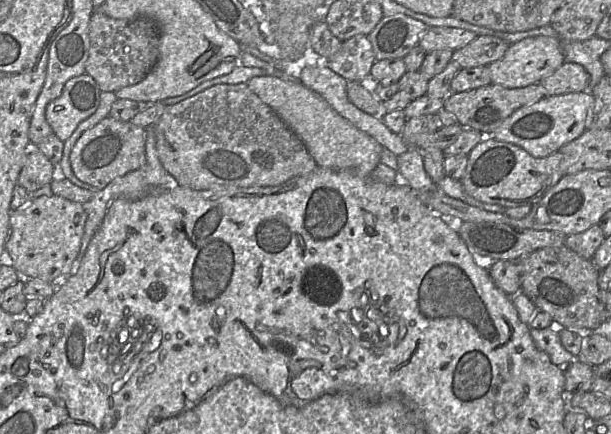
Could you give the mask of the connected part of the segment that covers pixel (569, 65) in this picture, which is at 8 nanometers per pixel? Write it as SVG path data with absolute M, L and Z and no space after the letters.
M564 62L556 71L545 77L541 83L548 96L587 91L590 75L586 69L572 62Z

